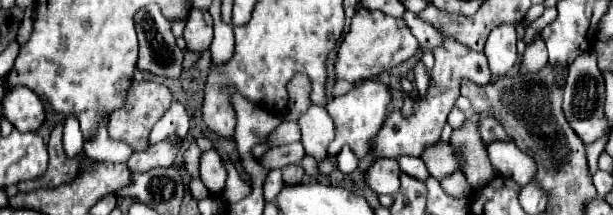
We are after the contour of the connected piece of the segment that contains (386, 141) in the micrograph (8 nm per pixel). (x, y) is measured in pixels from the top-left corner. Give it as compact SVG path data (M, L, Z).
M444 37L444 45L434 49L434 57L436 57L436 63L430 71L428 91L424 97L418 97L418 95L414 97L414 113L410 117L404 117L400 109L394 109L392 115L388 115L388 119L384 121L382 129L370 141L370 153L374 155L374 159L422 155L426 147L432 147L436 141L440 141L440 133L442 133L442 127L446 125L446 117L452 111L454 101L458 99L460 83L464 79L470 79L470 81L478 81L480 85L486 85L492 79L488 63L486 63L486 55L470 51L468 47L460 45L458 41L450 37Z

